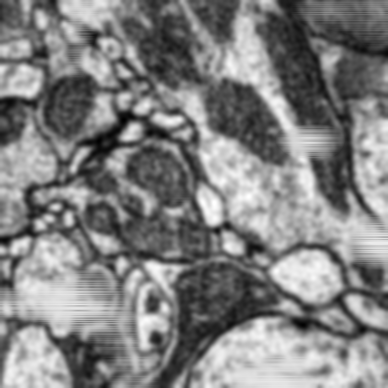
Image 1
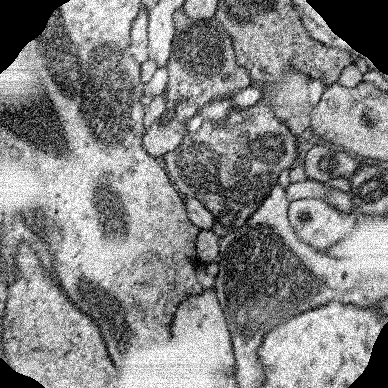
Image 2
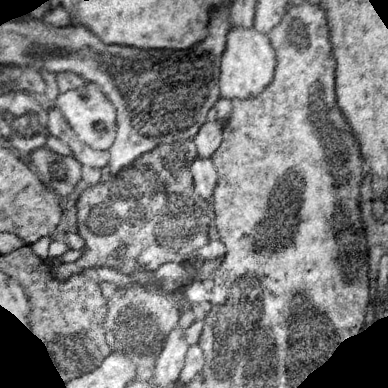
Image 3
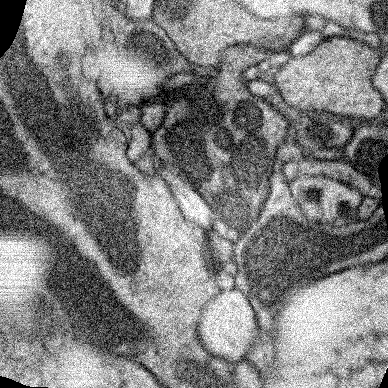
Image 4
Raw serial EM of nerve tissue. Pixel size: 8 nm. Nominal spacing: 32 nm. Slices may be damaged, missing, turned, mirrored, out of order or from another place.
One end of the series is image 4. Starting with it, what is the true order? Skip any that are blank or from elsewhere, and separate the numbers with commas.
4, 1, 3, 2

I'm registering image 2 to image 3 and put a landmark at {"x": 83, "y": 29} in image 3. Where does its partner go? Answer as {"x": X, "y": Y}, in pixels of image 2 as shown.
{"x": 360, "y": 305}

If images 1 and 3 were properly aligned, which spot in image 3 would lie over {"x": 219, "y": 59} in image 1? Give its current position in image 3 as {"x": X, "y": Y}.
{"x": 286, "y": 290}

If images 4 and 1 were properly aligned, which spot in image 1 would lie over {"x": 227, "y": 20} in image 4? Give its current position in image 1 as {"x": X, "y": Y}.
{"x": 3, "y": 176}

